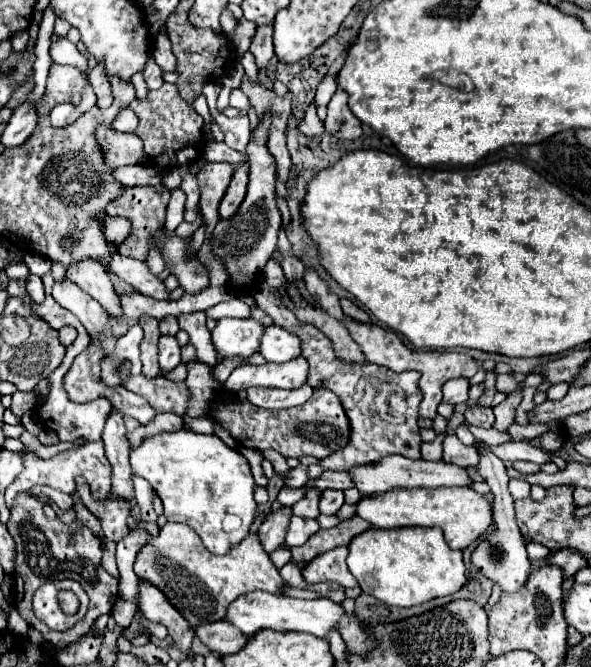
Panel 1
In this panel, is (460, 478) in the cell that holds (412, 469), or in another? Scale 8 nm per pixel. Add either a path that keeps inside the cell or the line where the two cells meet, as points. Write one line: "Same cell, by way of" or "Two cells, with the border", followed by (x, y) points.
Same cell, by way of (414, 474)

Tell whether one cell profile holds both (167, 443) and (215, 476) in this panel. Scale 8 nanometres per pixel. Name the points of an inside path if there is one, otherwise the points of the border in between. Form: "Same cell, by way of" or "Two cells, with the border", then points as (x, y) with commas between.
Same cell, by way of (189, 459)

